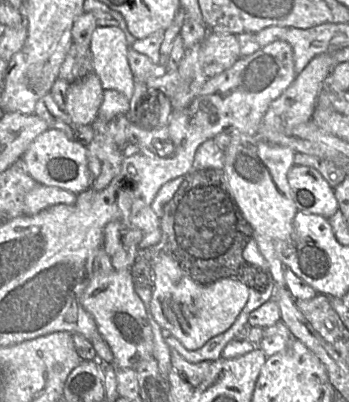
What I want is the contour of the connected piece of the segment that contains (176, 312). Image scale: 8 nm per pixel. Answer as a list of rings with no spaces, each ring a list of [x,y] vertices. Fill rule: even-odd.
[[[161,257],[155,265],[150,308],[157,324],[168,330],[188,350],[197,350],[211,338],[227,331],[246,305],[248,287],[232,279],[203,285],[189,278],[170,257]]]

